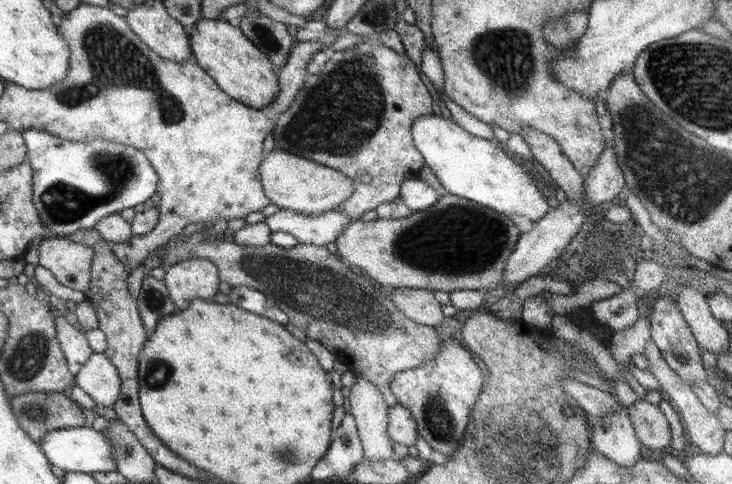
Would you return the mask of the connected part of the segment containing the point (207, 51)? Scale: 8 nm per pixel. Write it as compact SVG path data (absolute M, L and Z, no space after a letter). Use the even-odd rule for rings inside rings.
M202 19L189 30L190 50L197 64L216 81L230 98L253 109L262 110L278 95L277 69L242 29L222 19Z

